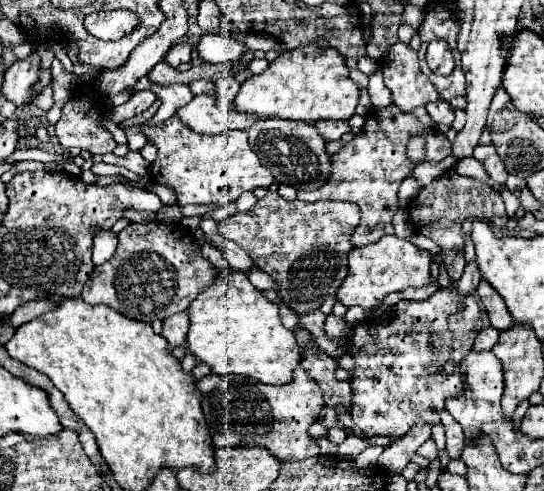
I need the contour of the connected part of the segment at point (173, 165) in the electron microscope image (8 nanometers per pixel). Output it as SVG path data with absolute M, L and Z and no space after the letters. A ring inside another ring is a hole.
M170 118L158 126L146 126L144 134L158 148L158 158L150 164L150 174L158 184L172 186L178 204L218 204L224 206L236 200L246 190L270 186L272 172L260 164L248 144L248 134L234 130L220 136L200 136L184 128L180 120Z

